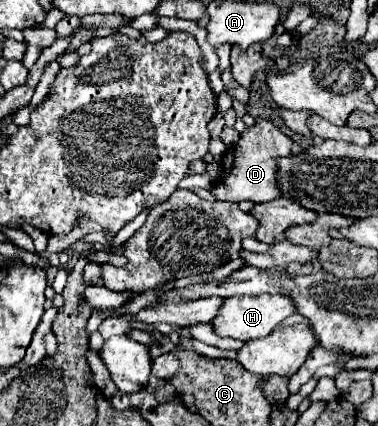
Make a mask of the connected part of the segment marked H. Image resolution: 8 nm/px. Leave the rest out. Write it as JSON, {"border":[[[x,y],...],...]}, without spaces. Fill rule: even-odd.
{"border":[[[260,294],[260,296],[242,296],[242,298],[228,298],[218,314],[210,320],[214,332],[218,336],[228,336],[234,340],[254,340],[254,338],[264,338],[268,336],[282,320],[286,320],[290,314],[294,314],[294,302],[288,296],[280,294]]]}

